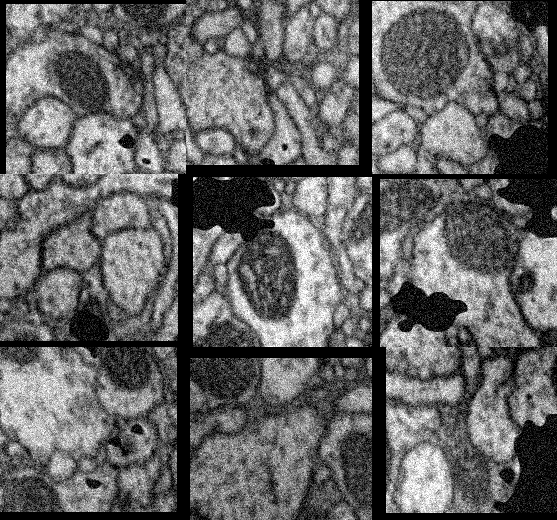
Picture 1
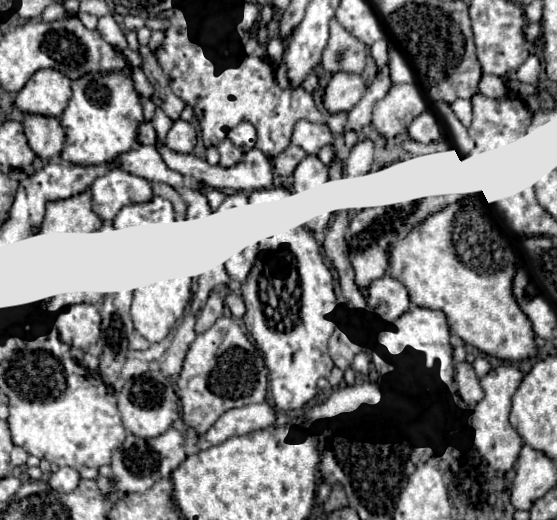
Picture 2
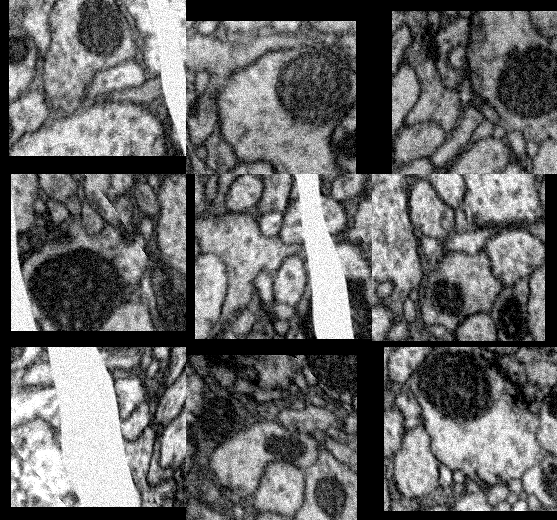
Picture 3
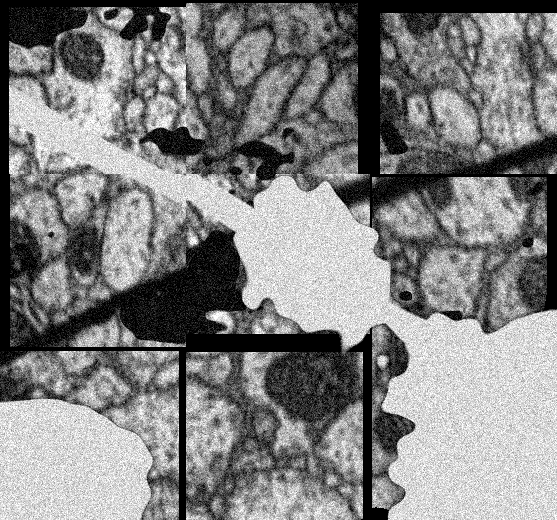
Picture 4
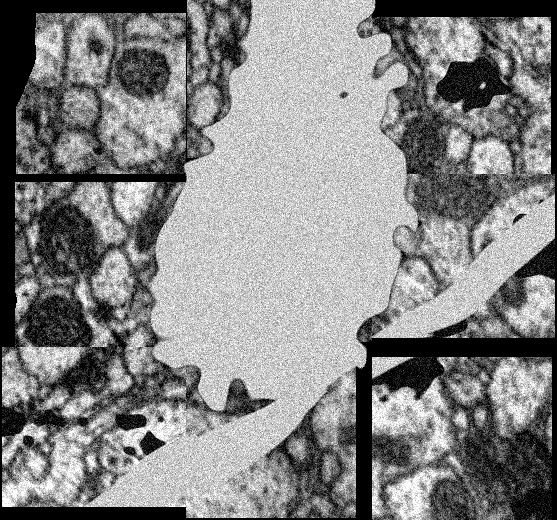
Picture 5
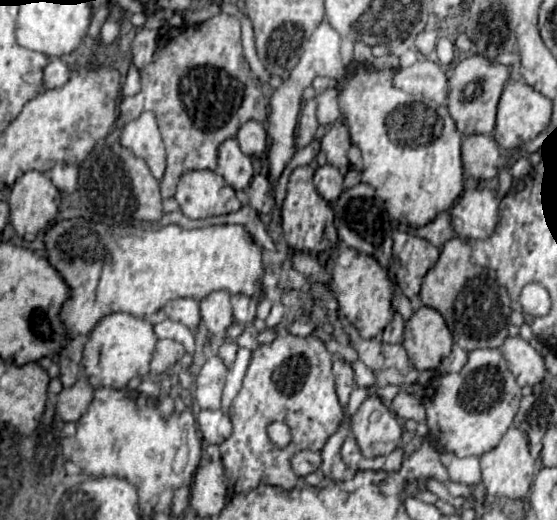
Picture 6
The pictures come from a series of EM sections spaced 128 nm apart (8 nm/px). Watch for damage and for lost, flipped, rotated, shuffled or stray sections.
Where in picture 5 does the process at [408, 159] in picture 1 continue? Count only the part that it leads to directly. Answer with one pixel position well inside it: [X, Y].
[457, 143]

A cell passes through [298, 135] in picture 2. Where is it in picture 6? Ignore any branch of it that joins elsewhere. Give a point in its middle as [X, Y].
[141, 137]

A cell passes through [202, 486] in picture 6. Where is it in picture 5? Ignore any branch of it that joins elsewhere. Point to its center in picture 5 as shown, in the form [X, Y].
[299, 448]

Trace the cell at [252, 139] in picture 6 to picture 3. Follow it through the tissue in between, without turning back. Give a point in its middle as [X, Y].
[171, 403]

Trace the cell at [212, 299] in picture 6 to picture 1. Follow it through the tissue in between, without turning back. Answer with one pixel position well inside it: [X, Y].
[311, 193]

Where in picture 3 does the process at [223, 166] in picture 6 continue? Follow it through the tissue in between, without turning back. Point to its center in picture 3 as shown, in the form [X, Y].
[176, 443]

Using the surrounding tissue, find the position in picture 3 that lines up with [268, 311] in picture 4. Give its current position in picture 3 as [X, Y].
[38, 231]

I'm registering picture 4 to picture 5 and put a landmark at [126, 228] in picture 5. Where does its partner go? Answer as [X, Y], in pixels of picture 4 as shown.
[66, 234]

